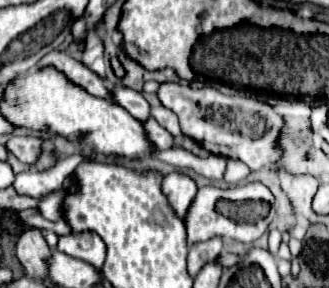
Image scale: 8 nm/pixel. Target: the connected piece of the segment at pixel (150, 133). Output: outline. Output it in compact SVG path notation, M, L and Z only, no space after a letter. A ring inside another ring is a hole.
M153 118L141 120L141 124L145 130L145 136L149 138L149 142L155 142L157 148L171 148L173 146L173 136L165 128L161 128Z

